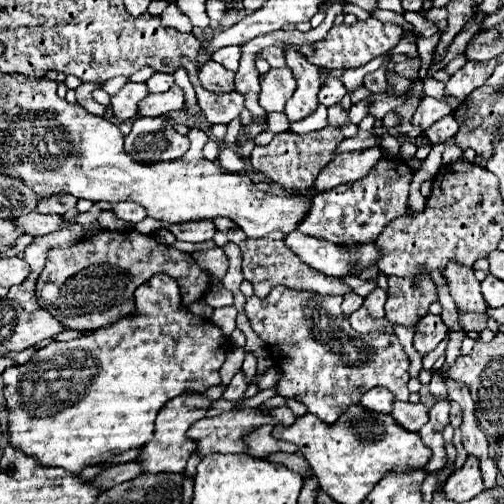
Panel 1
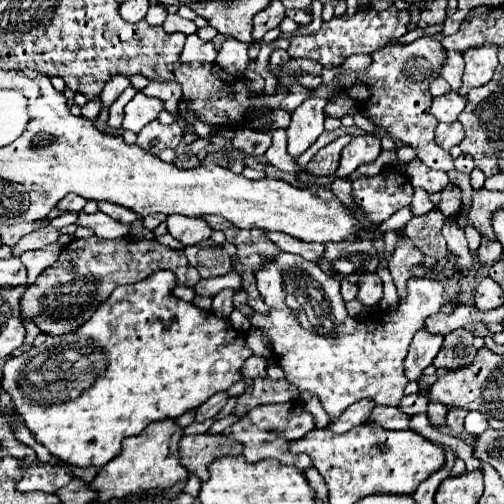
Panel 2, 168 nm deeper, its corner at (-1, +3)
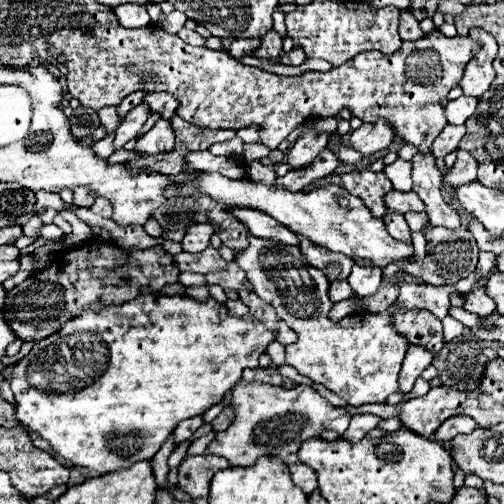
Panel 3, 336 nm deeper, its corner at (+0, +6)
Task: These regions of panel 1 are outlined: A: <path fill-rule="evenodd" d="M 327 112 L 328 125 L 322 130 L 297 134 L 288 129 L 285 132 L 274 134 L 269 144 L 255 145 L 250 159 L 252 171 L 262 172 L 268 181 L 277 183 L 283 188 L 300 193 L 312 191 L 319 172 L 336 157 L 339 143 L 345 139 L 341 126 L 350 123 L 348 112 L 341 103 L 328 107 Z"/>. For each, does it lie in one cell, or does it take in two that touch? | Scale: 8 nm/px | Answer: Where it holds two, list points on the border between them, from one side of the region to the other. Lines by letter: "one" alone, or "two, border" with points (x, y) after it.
A: one

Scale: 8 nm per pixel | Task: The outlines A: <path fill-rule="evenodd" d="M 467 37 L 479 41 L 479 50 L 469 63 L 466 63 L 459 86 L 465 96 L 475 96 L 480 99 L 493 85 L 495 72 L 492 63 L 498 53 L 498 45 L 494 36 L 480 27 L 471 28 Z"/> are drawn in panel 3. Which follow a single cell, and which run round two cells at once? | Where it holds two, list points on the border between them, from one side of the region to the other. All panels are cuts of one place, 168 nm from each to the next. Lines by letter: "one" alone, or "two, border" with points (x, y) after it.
A: one

